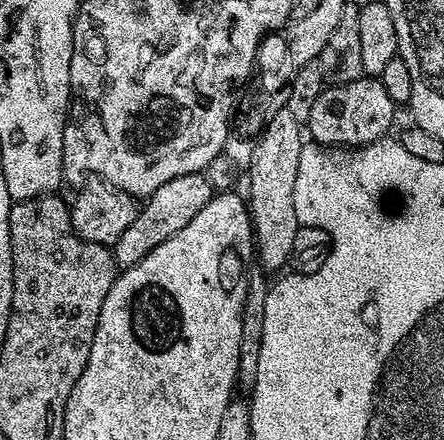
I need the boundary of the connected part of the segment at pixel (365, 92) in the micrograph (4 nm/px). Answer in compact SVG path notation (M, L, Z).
M362 78L346 84L326 86L311 106L311 118L307 125L314 141L333 150L360 150L386 135L393 124L395 105L391 94L383 90L379 78Z

